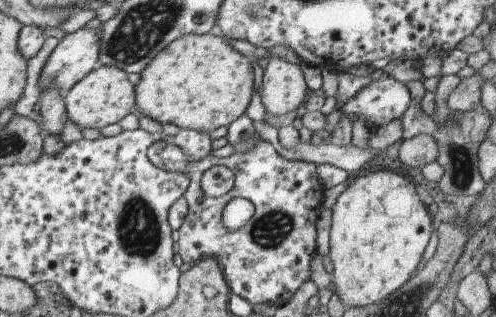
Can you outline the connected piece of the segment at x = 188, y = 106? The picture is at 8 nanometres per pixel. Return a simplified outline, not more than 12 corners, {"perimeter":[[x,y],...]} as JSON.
{"perimeter":[[185,35],[142,70],[135,113],[209,133],[245,114],[251,58]]}

